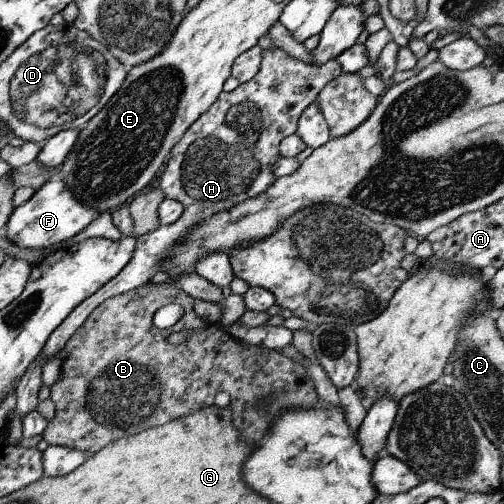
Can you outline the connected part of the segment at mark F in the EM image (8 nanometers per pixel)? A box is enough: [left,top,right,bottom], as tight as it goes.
[5,177,99,250]

